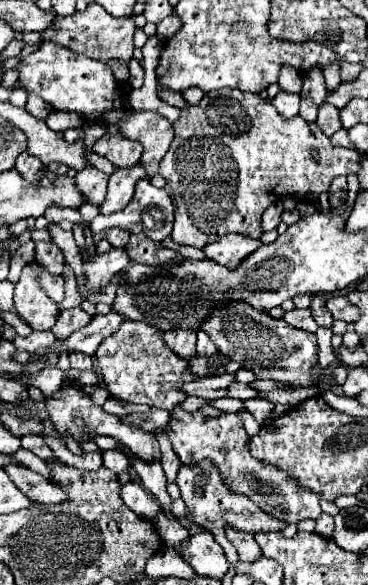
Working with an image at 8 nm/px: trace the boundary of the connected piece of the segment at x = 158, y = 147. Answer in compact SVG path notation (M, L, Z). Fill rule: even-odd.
M43 42L43 46L37 52L29 54L25 60L19 62L17 72L19 72L19 82L23 84L27 94L41 96L53 110L75 112L85 122L113 124L119 128L119 132L125 138L133 138L141 142L143 144L143 156L139 160L141 168L147 172L147 178L159 174L159 164L175 138L173 126L159 112L133 110L131 106L127 106L129 88L115 80L113 72L105 62L97 62L93 58L81 56L53 42Z

